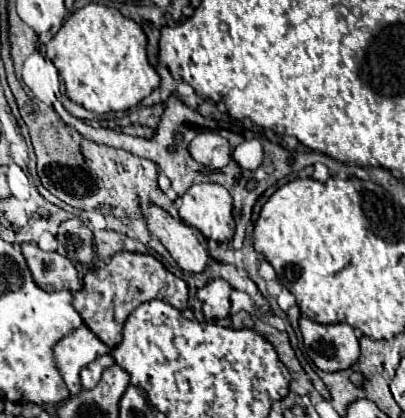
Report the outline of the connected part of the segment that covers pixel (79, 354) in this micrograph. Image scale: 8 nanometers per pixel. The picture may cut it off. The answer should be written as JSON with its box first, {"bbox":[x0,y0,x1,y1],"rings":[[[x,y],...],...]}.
{"bbox":[55,325,111,395],"rings":[[[81,325],[79,329],[71,331],[67,337],[63,337],[55,349],[55,365],[71,391],[71,395],[77,395],[81,391],[81,381],[79,381],[79,371],[83,365],[95,361],[103,353],[111,351],[103,341],[99,341],[87,325]]]}

